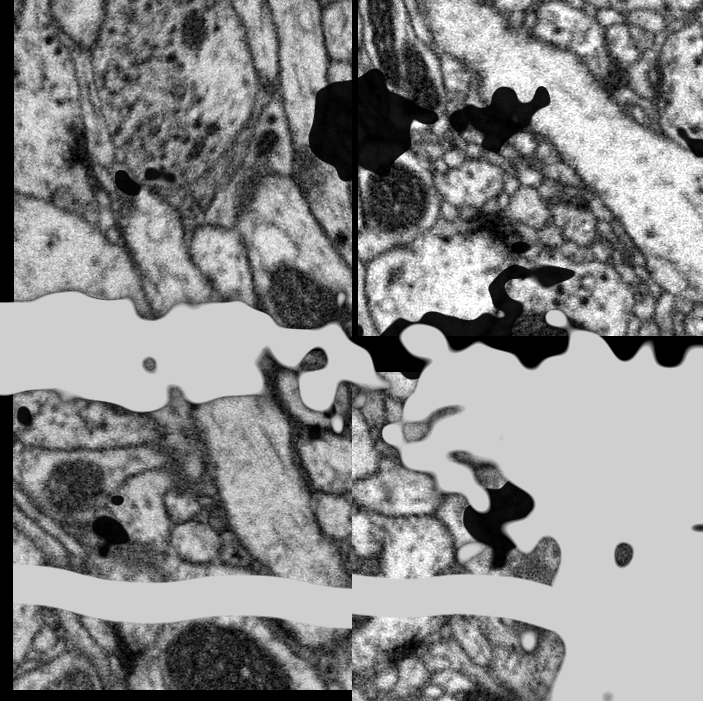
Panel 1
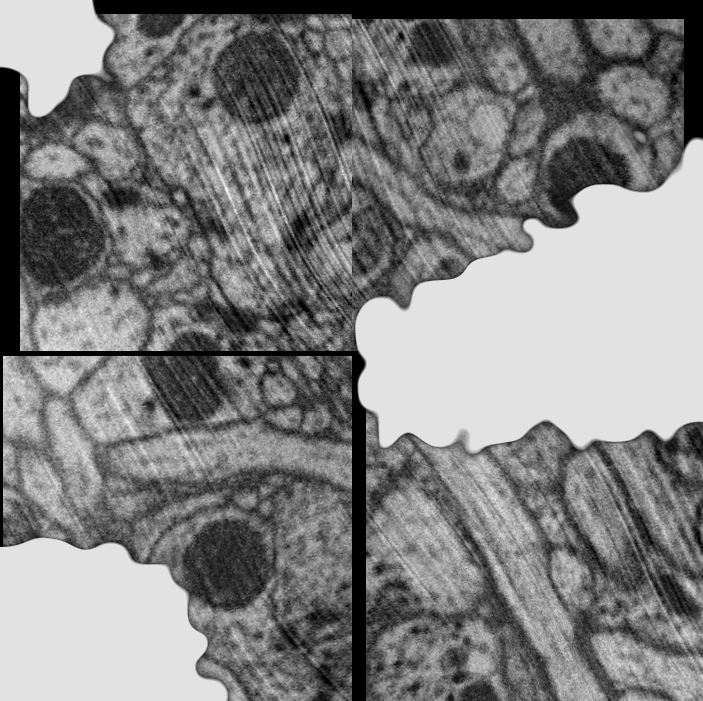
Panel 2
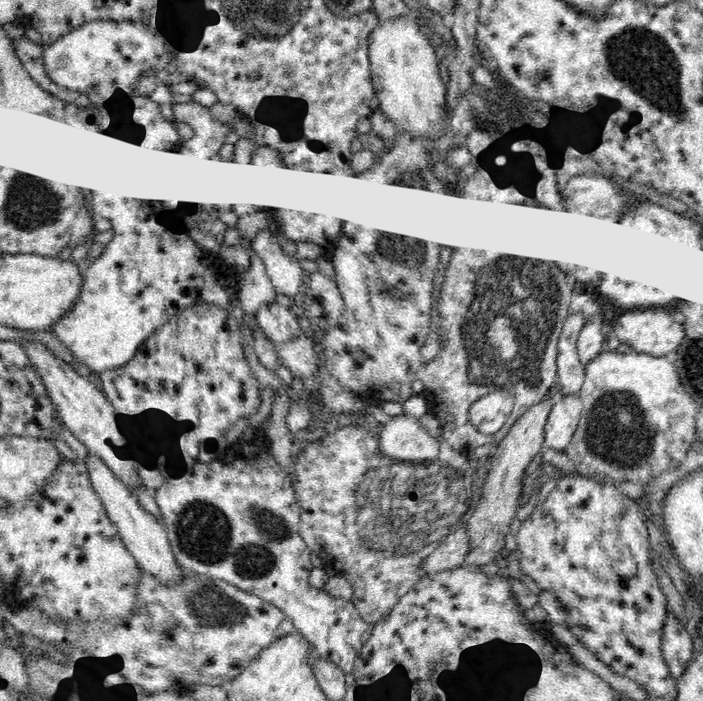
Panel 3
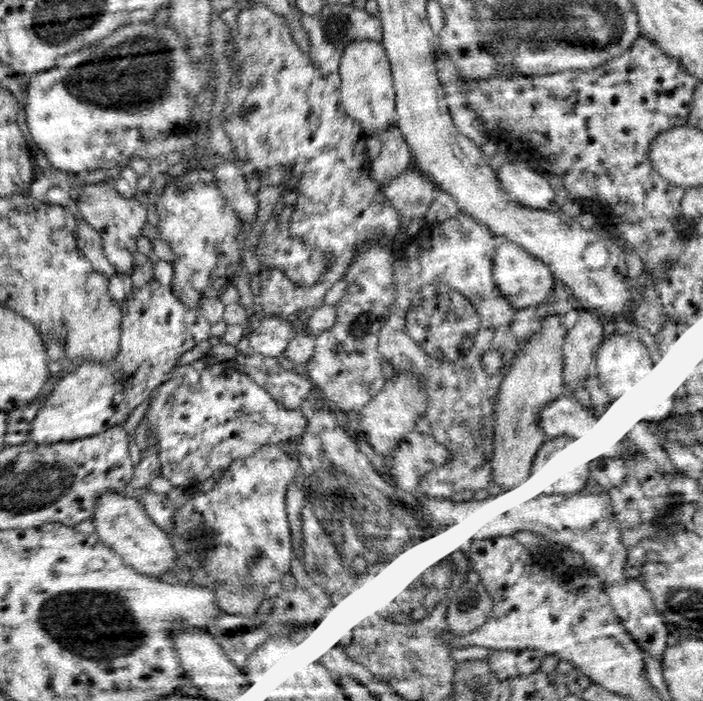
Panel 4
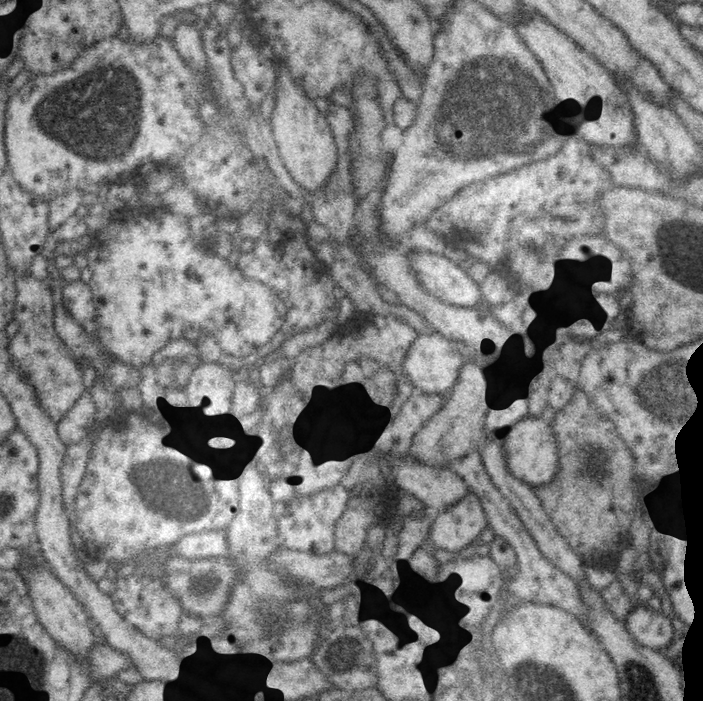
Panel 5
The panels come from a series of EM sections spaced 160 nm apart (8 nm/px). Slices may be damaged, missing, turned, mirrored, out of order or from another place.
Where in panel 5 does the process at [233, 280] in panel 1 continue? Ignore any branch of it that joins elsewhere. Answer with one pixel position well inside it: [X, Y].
[446, 280]

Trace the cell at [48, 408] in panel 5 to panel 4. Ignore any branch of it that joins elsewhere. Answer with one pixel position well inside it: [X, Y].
[91, 246]

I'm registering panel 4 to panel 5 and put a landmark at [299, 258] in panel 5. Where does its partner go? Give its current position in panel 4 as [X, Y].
[355, 188]

